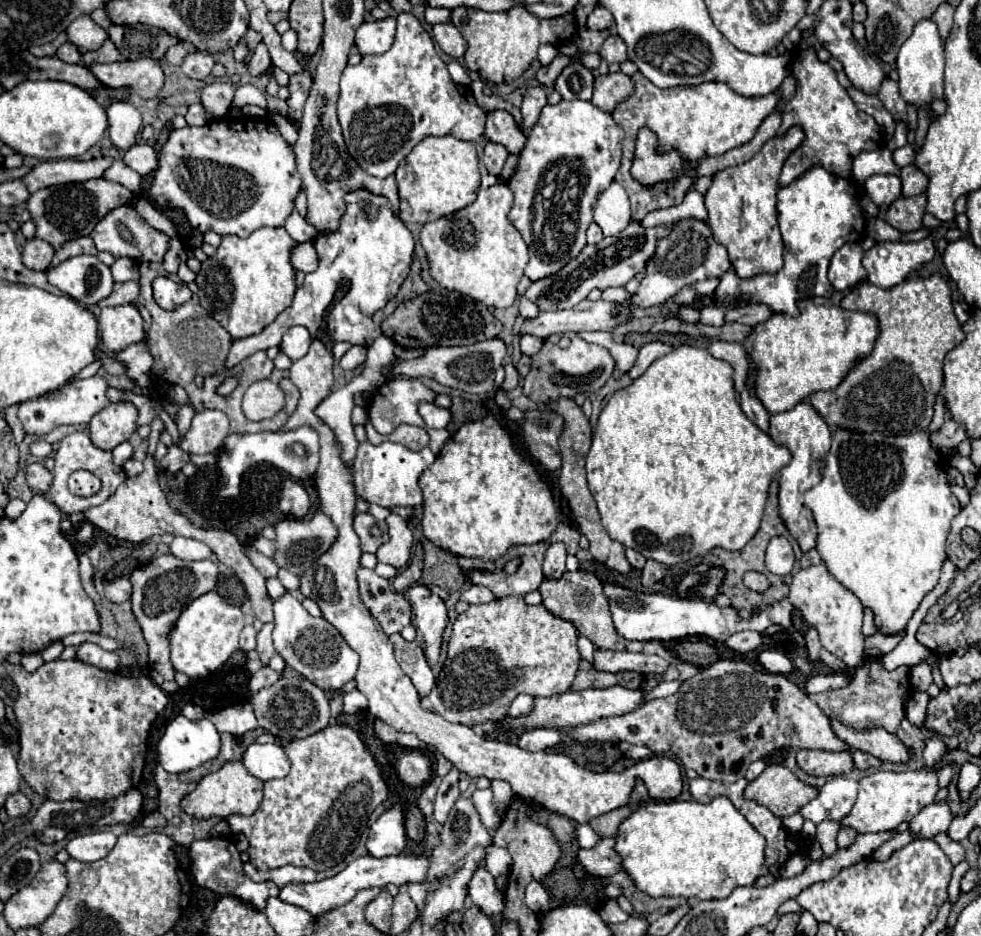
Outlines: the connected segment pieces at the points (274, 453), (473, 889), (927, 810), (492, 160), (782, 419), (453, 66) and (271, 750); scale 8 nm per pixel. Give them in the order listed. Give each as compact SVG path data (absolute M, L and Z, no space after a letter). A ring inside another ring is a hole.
M300 427L290 433L282 431L266 431L266 433L244 433L244 435L230 435L224 439L224 445L218 453L218 467L224 477L224 487L220 491L220 497L236 497L240 493L240 479L242 473L256 465L256 463L274 463L278 469L286 471L292 479L300 481L306 477L312 477L318 469L320 461L320 437L314 427Z
M478 865L478 869L474 871L474 877L470 879L468 885L468 895L486 915L496 915L502 919L504 895L496 891L494 877L486 869L486 865Z
M938 801L930 803L924 807L912 821L910 821L910 831L918 833L922 839L930 839L936 833L944 833L950 827L950 821L954 819L948 801Z
M492 141L486 143L486 147L484 147L484 165L486 165L488 173L500 175L506 157L508 157L508 149L504 145L498 145L498 143L492 143Z
M802 401L798 405L798 409L790 409L790 411L784 411L784 413L772 413L768 435L776 443L786 445L792 453L792 461L780 471L780 493L778 493L780 517L786 523L792 537L800 543L802 551L810 551L816 545L816 529L814 529L814 523L812 523L810 531L808 531L806 514L805 512L802 513L804 511L804 493L820 481L820 471L822 471L820 457L824 457L830 449L830 427L818 415L818 411L810 405L810 401ZM798 521L800 521L800 525L798 525ZM806 529L808 533L804 533Z
M454 60L447 64L447 68L450 76L452 79L454 79L454 81L456 81L456 83L460 83L460 85L466 85L466 87L472 83L472 79L470 79L467 70Z
M276 743L248 745L242 763L248 769L248 773L252 777L258 777L260 781L282 779L290 773L290 762L285 755L284 748Z

